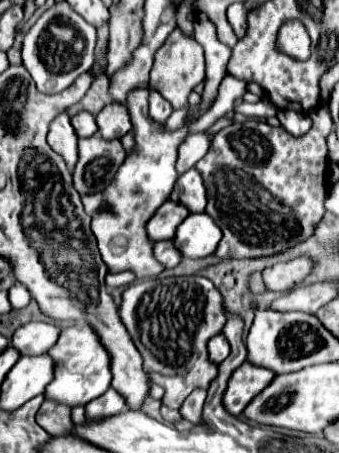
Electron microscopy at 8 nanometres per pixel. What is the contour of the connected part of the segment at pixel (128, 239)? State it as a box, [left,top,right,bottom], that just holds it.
[84,87,188,279]

